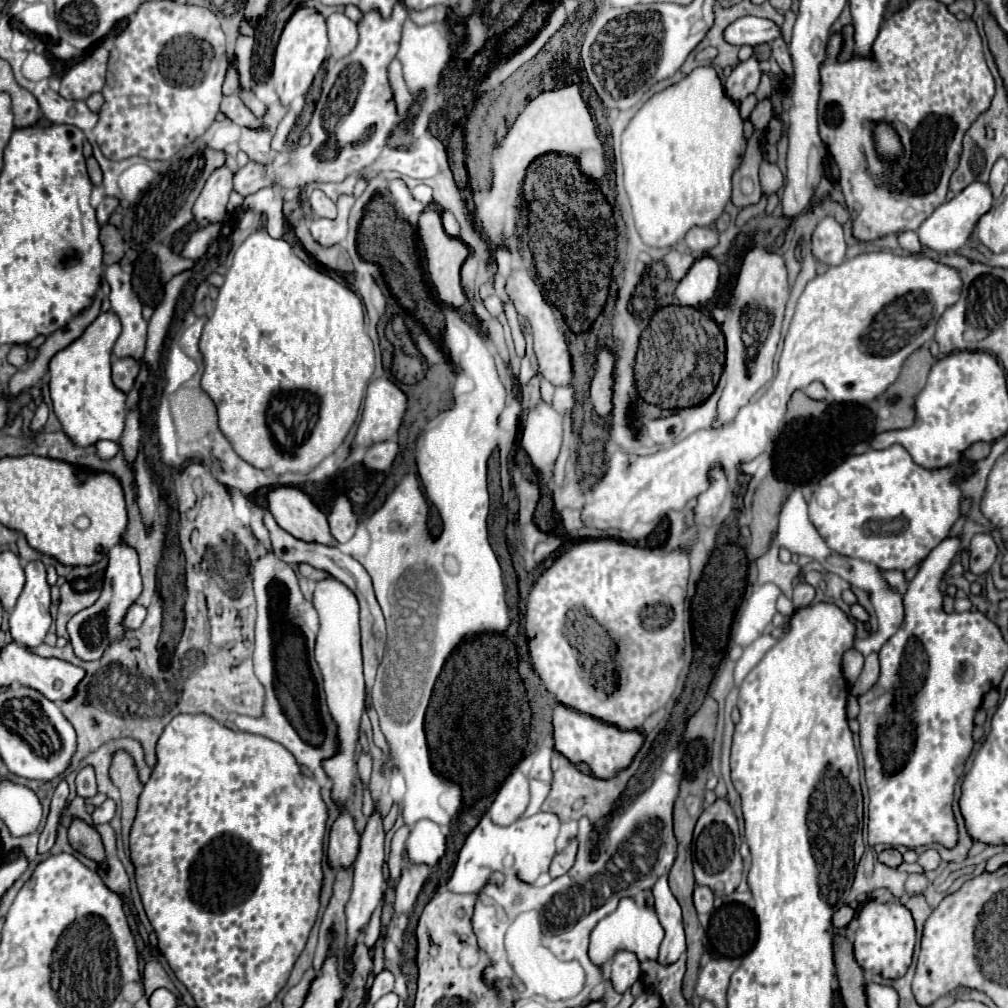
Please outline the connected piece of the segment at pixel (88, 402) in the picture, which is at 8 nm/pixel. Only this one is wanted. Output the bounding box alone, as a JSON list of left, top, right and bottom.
[49,311,127,447]

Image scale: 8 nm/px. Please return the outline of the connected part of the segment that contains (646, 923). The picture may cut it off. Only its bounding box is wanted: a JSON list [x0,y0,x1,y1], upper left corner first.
[589,897,663,967]

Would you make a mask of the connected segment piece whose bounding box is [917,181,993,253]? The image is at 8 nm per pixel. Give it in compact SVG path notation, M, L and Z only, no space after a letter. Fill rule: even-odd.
M975 181L975 183L969 183L961 193L957 193L951 201L945 201L943 205L939 205L925 221L923 225L919 227L917 235L921 239L923 245L939 251L939 253L949 253L949 251L957 251L969 237L971 237L971 231L973 231L973 225L977 223L979 215L987 213L993 205L993 195L991 195L991 189L987 183L981 183L981 181Z

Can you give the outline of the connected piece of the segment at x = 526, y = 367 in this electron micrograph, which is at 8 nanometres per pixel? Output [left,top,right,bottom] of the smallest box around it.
[518,346,534,384]

